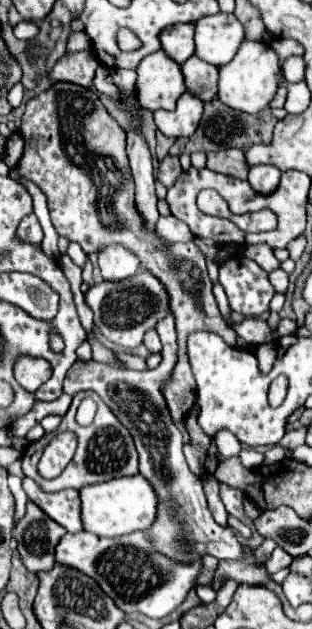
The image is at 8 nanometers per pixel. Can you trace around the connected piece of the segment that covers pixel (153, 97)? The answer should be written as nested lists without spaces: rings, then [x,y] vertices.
[[[163,50],[145,56],[137,68],[137,96],[145,110],[173,110],[185,92],[181,66]]]

